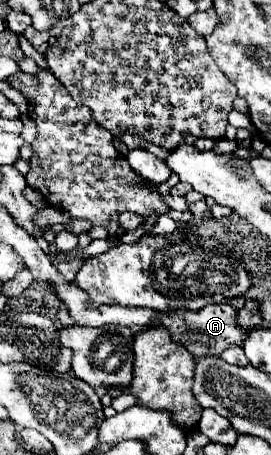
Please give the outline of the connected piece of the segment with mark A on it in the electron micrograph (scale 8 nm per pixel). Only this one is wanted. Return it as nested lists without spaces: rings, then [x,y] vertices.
[[[208,304],[208,306],[200,308],[198,312],[178,310],[172,314],[164,314],[160,318],[160,324],[166,326],[170,330],[172,338],[176,338],[176,342],[186,346],[194,356],[206,356],[208,352],[216,354],[216,352],[222,352],[230,344],[240,346],[242,340],[246,338],[246,330],[236,326],[236,310],[228,304]]]

